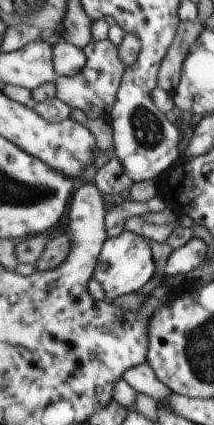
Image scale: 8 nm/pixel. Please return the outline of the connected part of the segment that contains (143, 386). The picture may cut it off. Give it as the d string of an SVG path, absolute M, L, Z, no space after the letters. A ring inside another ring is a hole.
M147 362L124 371L122 380L137 393L149 396L154 401L159 401L172 393L166 385L157 379Z

